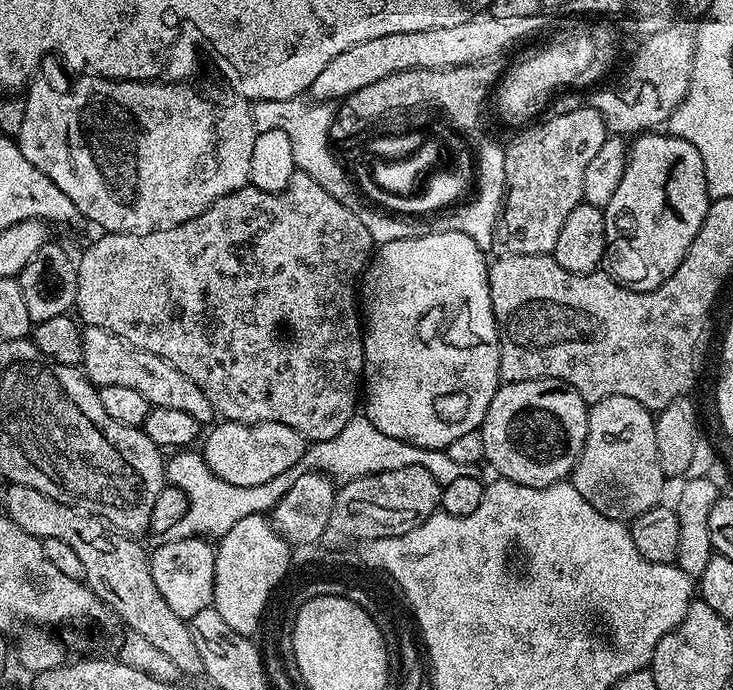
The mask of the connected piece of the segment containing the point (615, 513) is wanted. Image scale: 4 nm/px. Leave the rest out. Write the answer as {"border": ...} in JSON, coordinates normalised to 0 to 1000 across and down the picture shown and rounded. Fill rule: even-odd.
{"border":[[[834,574],[804,590],[799,641],[780,680],[778,700],[816,745],[827,745],[834,754],[861,757],[902,729],[909,691],[903,670],[898,670],[894,622],[891,599],[865,583],[865,577]]]}

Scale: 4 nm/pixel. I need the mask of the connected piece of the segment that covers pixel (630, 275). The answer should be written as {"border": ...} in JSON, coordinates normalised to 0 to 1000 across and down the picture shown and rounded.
{"border":[[[900,188],[869,196],[857,214],[857,239],[849,252],[849,264],[843,264],[838,287],[832,287],[821,304],[827,388],[829,383],[828,393],[835,404],[870,423],[889,423],[907,412],[925,391],[930,374],[936,374],[936,362],[941,362],[941,351],[947,351],[947,339],[952,339],[963,316],[967,294],[958,223],[952,223],[941,204]]]}

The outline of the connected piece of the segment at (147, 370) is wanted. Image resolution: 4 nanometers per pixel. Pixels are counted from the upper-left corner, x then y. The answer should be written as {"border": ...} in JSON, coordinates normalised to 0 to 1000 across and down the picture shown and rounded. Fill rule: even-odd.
{"border":[[[116,474],[113,484],[112,538],[132,564],[145,559],[172,559],[176,565],[188,565],[188,571],[194,571],[194,577],[199,577],[206,590],[232,588],[232,594],[248,594],[276,617],[291,607],[288,603],[292,603],[292,593],[281,571],[276,571],[276,565],[270,565],[270,559],[265,559],[265,554],[259,554],[259,548],[254,548],[248,536],[216,519],[216,513],[205,513],[172,496],[165,487],[157,487],[154,481],[138,475]]]}

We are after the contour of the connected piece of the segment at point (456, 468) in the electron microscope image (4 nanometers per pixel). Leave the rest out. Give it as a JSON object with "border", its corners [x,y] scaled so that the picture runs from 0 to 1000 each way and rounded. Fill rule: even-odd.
{"border":[[[495,600],[480,603],[477,612],[472,612],[472,617],[461,623],[461,629],[456,629],[456,635],[422,642],[408,671],[411,680],[439,684],[464,701],[527,681],[548,681],[548,675],[576,675],[576,681],[587,681],[587,687],[592,687],[592,693],[603,704],[619,699],[619,693],[647,693],[658,684],[655,672],[630,675],[619,670],[619,664],[614,664],[610,654],[572,649],[553,638],[532,635],[532,629],[521,629],[521,623],[516,623],[516,617],[510,617],[510,612],[505,612]]]}

